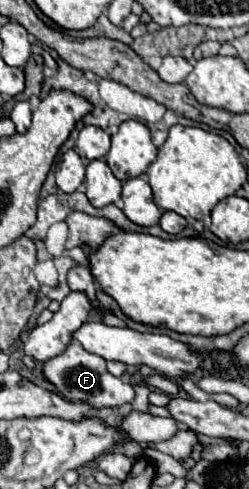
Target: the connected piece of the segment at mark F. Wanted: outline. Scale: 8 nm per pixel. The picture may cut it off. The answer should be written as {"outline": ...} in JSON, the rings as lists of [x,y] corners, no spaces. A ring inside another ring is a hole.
{"outline":[[[69,343],[69,347],[59,357],[49,359],[43,365],[43,373],[57,387],[57,391],[69,401],[89,401],[91,405],[121,407],[121,405],[131,403],[135,397],[135,391],[129,383],[125,383],[119,377],[113,377],[107,371],[105,361],[99,355],[85,351],[79,343]]]}

